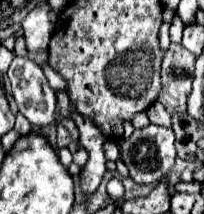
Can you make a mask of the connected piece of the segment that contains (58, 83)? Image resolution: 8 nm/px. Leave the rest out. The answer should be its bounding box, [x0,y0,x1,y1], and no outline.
[44,64,66,90]

